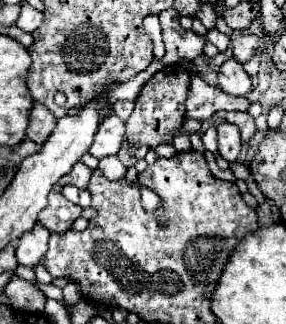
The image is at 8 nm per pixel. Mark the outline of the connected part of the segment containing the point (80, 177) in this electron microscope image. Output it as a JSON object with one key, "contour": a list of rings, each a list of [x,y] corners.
{"contour":[[[77,162],[77,164],[73,166],[73,170],[71,170],[69,174],[65,174],[65,176],[59,180],[59,184],[61,184],[61,186],[73,184],[73,186],[77,186],[79,190],[83,190],[83,188],[87,188],[87,184],[89,184],[91,172],[93,172],[93,170],[87,168],[83,162]]]}

